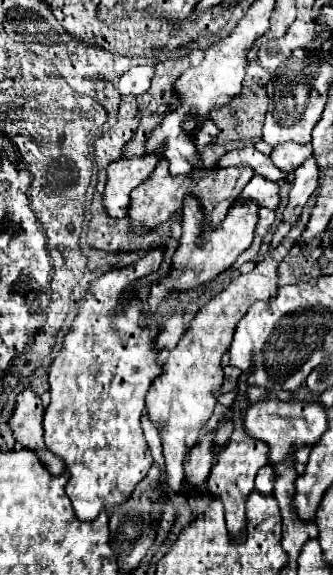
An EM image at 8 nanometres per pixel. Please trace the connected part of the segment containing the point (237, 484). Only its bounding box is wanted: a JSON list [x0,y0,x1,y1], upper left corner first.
[206,404,268,536]

